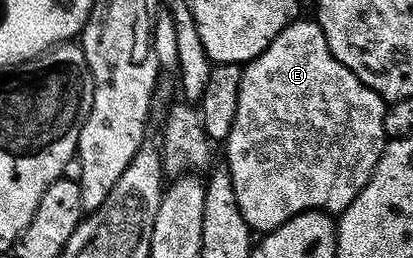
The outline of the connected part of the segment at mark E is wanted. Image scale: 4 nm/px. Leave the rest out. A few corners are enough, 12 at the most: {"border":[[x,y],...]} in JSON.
{"border":[[295,18],[242,67],[224,166],[254,233],[341,213],[387,104]]}

